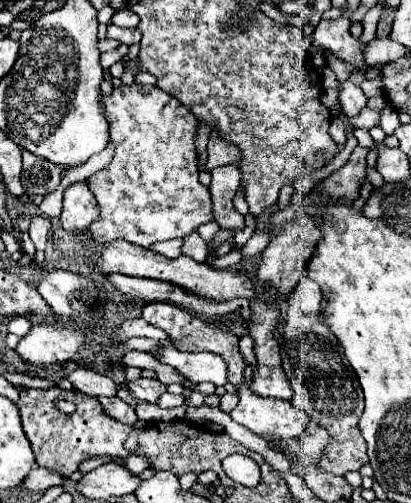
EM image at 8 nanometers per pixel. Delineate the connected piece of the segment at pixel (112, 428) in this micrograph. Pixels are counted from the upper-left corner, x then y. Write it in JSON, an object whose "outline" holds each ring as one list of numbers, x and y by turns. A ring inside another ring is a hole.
{"outline":[[18,386,18,392,20,392,20,398,18,398,16,406,20,408,22,428,32,444,38,466,50,468,50,470,58,472,60,476,68,478,70,474,74,474,78,470,80,462,90,456,110,456,110,458,126,458,128,456,128,450,124,450,124,440,128,438,132,428,110,418,102,410,98,398,80,394,78,390,62,390,56,386,48,388,48,390],[56,398,72,400,78,406,76,414,66,416,66,414,58,412,54,408]]}

